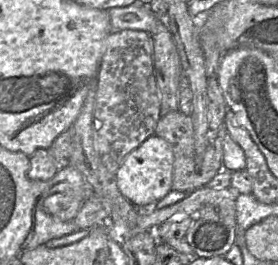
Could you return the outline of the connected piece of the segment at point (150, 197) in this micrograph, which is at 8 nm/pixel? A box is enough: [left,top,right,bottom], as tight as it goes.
[116,134,174,208]

